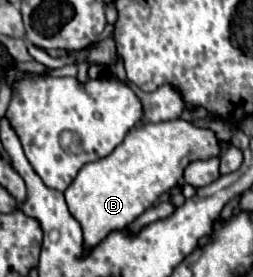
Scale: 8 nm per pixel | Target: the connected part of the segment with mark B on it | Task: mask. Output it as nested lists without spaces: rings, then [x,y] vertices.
[[[168,120],[158,124],[134,126],[122,144],[108,156],[88,162],[80,168],[74,182],[64,190],[70,214],[82,226],[84,252],[96,248],[108,234],[124,230],[162,194],[170,192],[182,180],[184,168],[194,160],[210,160],[220,154],[212,130],[196,128],[186,120]]]

